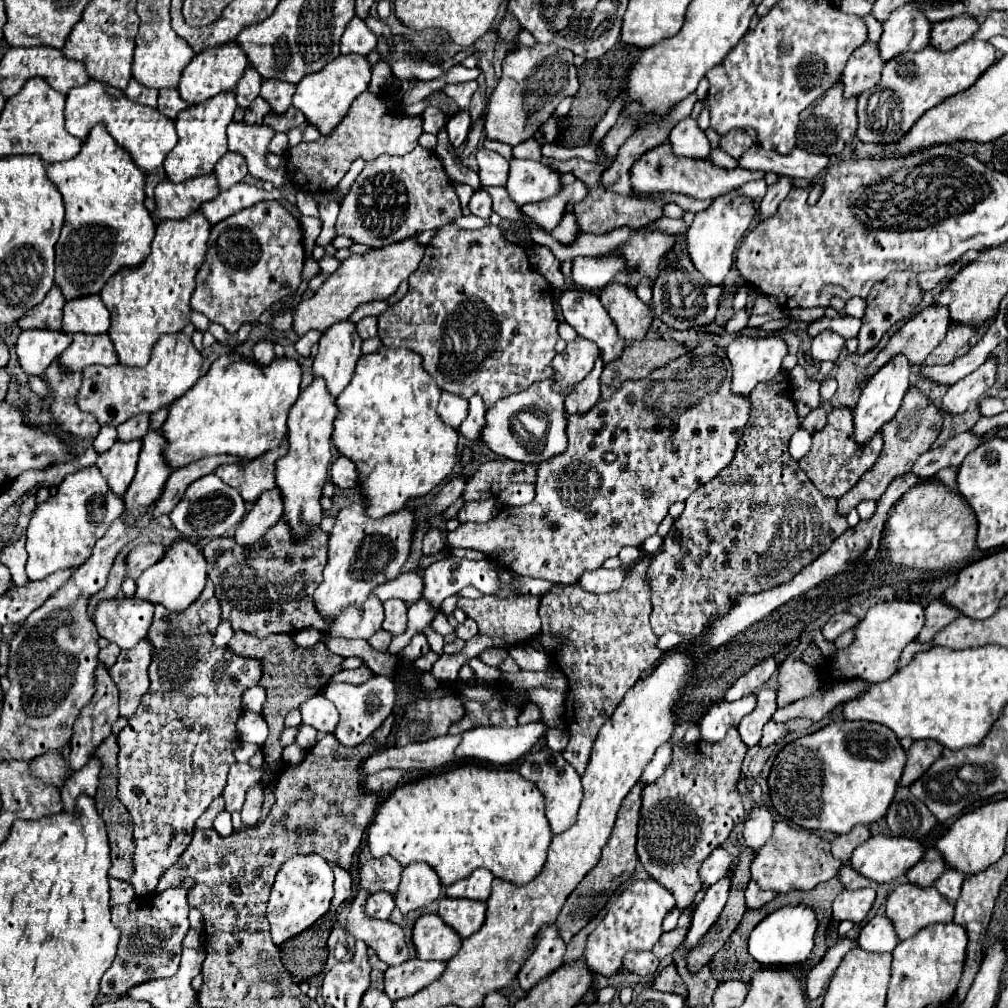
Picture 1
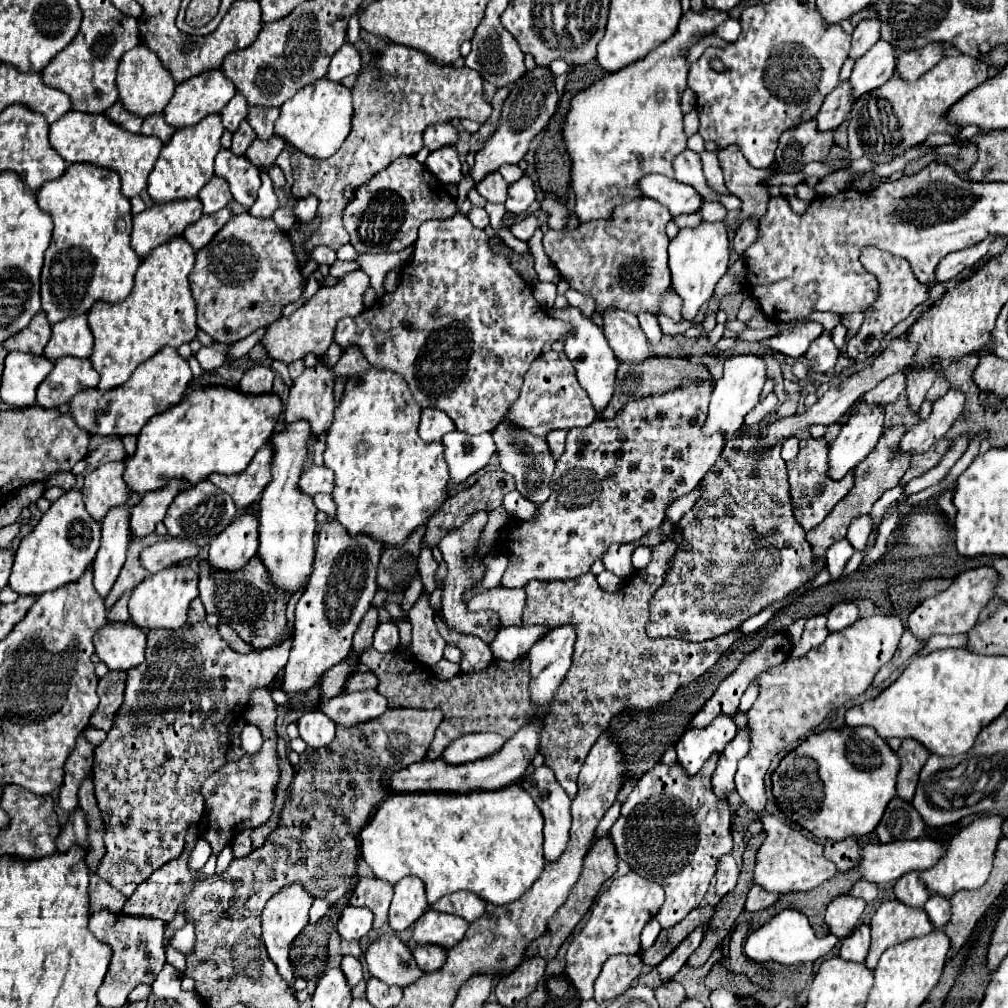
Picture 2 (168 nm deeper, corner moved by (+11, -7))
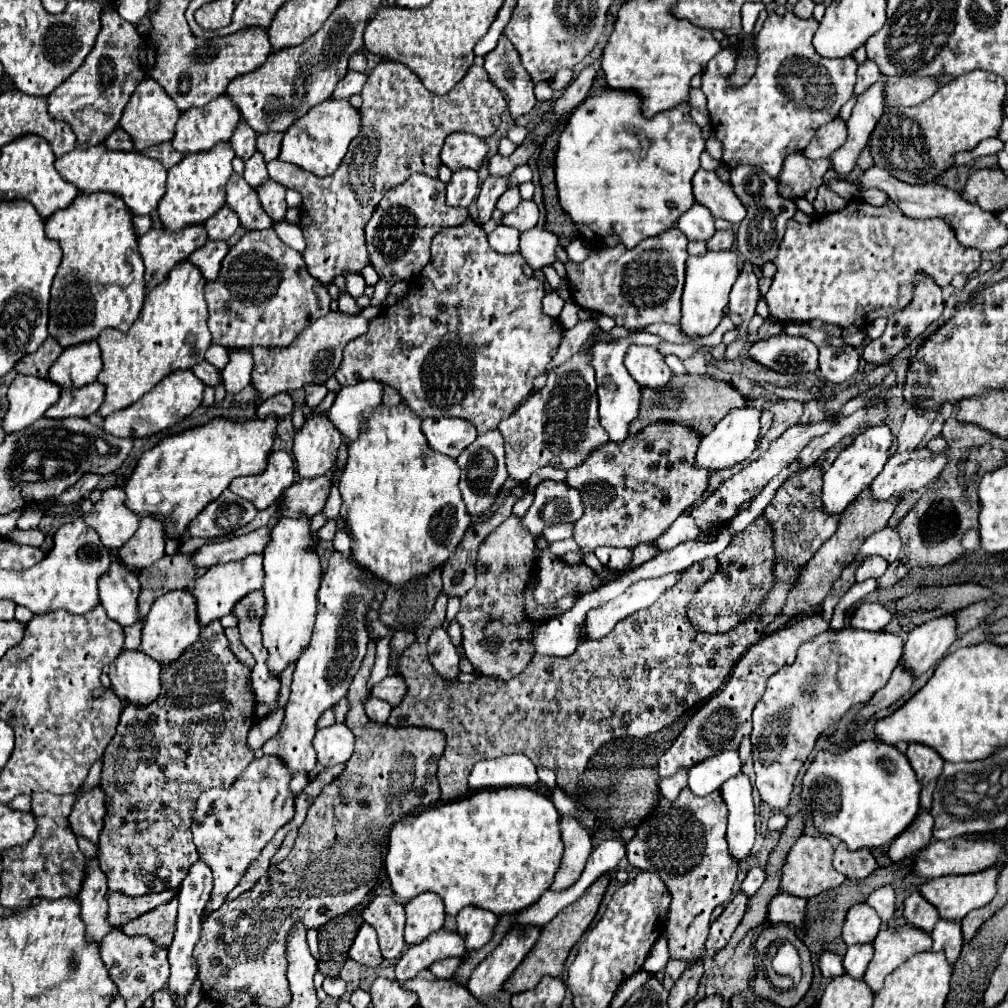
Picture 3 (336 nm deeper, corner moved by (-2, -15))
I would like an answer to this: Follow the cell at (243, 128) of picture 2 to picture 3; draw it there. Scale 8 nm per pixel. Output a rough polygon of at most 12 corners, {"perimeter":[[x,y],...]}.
{"perimeter":[[256,152],[246,160],[244,180],[258,190],[268,178],[266,162]]}

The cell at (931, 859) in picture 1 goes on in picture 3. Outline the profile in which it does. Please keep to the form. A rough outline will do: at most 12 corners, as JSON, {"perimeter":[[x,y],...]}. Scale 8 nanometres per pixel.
{"perimeter":[[918,892],[906,898],[904,918],[918,930],[932,932],[936,908]]}

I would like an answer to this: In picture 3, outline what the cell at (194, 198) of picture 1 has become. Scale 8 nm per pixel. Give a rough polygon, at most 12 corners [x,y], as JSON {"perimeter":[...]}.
{"perimeter":[[204,226],[138,240],[146,290],[206,244]]}

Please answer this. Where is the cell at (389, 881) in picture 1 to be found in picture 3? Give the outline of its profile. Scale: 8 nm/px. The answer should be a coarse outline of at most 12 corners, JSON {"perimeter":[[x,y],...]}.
{"perimeter":[[376,896],[362,912],[378,932],[382,956],[396,960],[406,948],[404,906]]}

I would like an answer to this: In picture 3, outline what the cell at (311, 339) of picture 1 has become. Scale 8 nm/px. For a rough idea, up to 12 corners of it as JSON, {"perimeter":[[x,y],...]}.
{"perimeter":[[308,384],[306,406],[316,408],[328,394],[328,388]]}

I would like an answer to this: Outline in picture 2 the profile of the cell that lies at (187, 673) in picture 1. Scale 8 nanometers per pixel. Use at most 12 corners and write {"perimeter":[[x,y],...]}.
{"perimeter":[[199,598],[149,630],[95,748],[99,876],[175,860],[229,724],[291,640],[233,652]]}

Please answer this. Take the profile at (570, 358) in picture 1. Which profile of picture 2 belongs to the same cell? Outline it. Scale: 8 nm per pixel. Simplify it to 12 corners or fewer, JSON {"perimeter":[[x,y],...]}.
{"perimeter":[[571,360],[531,364],[505,416],[537,436],[595,418]]}

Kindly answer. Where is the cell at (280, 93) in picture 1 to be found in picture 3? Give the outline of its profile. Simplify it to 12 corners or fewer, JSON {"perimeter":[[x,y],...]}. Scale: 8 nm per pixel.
{"perimeter":[[280,132],[258,136],[256,150],[266,162],[280,154]]}

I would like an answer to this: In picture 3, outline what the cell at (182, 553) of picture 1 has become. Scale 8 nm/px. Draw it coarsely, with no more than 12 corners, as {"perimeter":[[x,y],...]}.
{"perimeter":[[190,590],[168,592],[144,620],[140,652],[170,666],[200,636]]}

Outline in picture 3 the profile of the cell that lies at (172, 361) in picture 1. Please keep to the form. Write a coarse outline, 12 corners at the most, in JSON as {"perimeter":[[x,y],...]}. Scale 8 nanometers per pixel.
{"perimeter":[[192,370],[172,372],[138,402],[104,418],[118,438],[174,426],[202,404]]}

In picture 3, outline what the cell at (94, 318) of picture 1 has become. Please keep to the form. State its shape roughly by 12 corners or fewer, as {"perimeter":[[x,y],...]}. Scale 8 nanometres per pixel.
{"perimeter":[[96,340],[66,348],[48,380],[62,390],[96,382],[102,370]]}

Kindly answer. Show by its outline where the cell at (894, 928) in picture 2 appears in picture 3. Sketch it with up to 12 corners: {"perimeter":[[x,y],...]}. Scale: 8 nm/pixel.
{"perimeter":[[918,928],[880,930],[862,980],[878,994],[884,976],[932,938]]}

